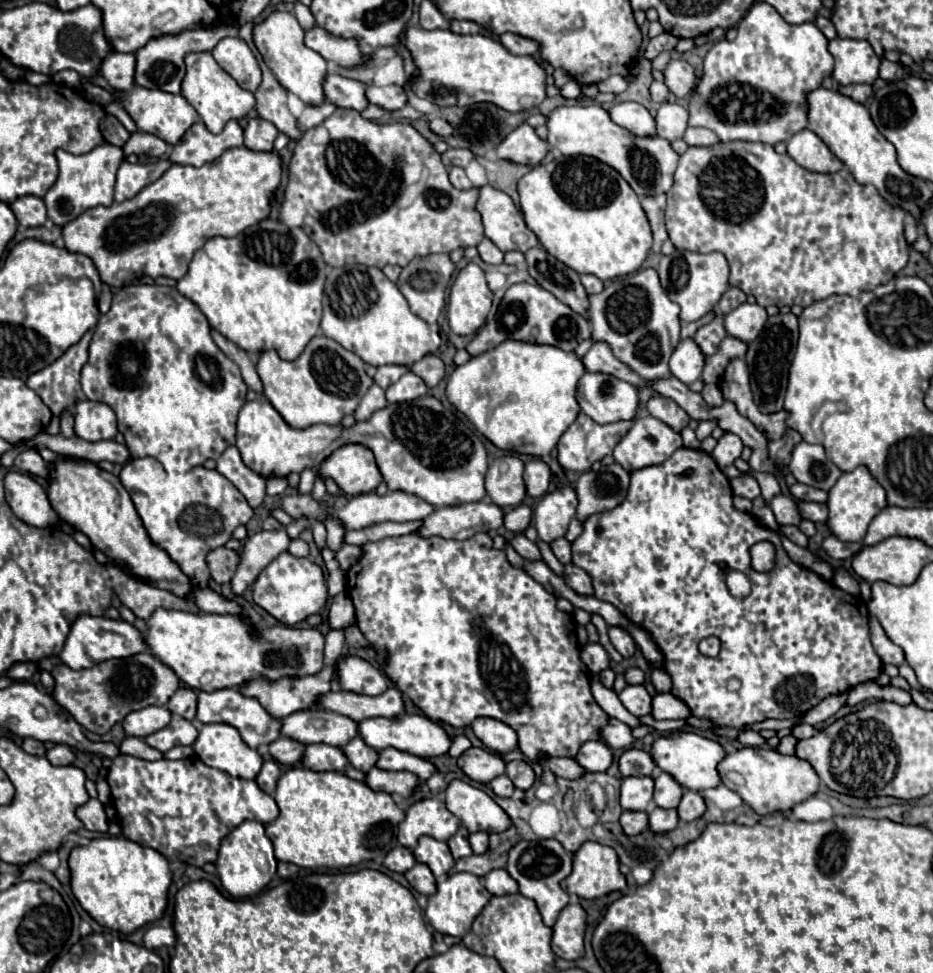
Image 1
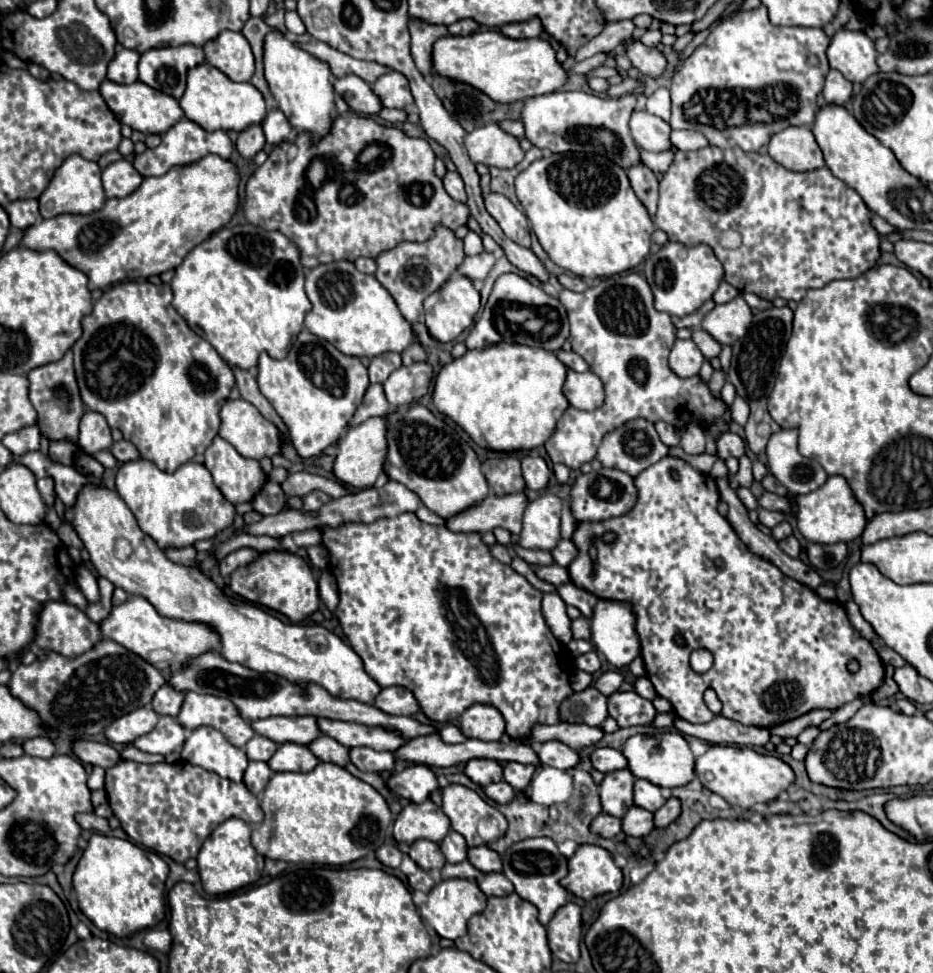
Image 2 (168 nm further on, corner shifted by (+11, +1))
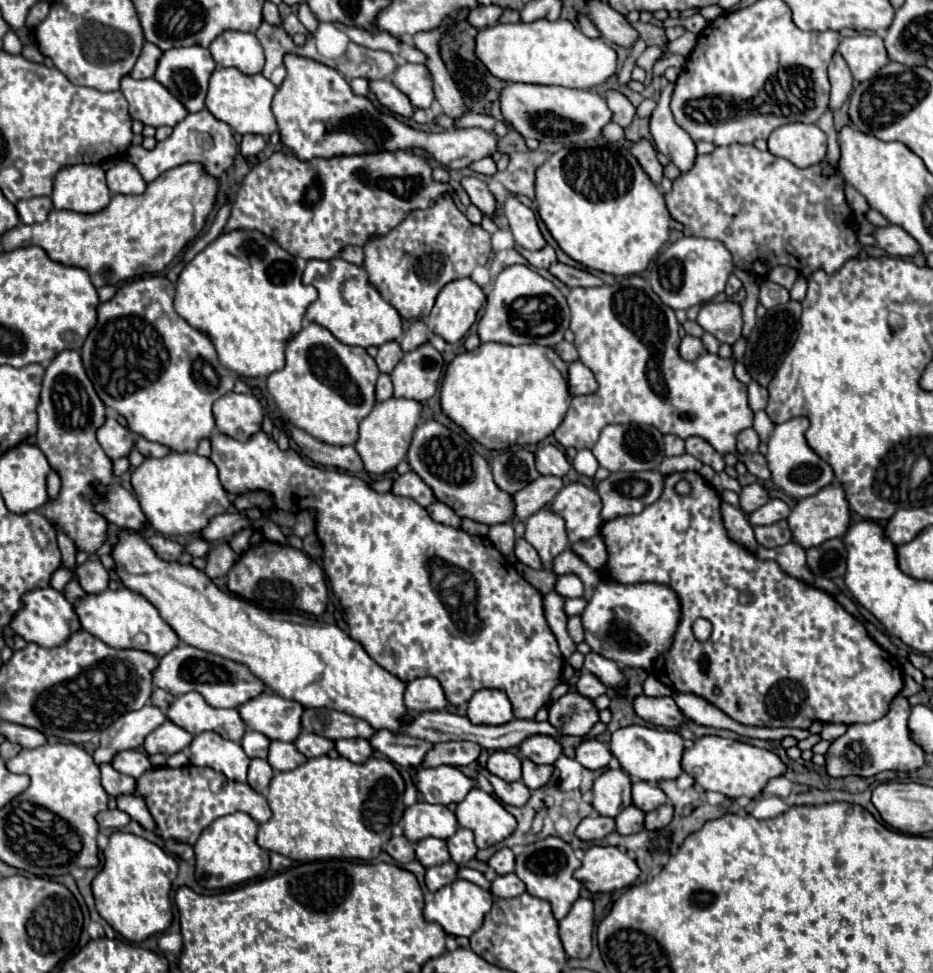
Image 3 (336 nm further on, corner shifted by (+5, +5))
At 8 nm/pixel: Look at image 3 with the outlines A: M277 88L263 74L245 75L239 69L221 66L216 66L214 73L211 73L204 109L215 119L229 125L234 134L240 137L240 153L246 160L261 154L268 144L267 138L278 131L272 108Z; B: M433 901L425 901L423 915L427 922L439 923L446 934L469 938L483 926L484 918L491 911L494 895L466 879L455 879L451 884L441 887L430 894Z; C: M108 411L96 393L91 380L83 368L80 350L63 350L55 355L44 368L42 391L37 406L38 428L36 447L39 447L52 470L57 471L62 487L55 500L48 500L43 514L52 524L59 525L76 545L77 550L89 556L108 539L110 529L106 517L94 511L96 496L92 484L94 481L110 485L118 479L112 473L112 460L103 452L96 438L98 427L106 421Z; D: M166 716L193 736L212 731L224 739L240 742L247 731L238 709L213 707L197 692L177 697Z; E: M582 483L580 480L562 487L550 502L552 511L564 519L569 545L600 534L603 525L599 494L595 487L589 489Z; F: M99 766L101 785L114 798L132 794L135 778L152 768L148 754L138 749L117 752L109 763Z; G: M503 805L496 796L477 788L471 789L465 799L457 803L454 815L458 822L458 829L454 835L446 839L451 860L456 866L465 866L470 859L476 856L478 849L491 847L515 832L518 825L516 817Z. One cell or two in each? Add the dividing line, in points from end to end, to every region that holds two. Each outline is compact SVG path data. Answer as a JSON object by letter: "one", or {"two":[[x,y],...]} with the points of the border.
{"A":{"two":[[240,137],[246,133],[255,133],[261,134],[266,139]]},"B":"one","C":"one","D":"one","E":"one","F":{"two":[[109,762],[120,772],[134,778]]},"G":{"two":[[458,826],[468,828],[471,831],[473,842],[478,848]]}}

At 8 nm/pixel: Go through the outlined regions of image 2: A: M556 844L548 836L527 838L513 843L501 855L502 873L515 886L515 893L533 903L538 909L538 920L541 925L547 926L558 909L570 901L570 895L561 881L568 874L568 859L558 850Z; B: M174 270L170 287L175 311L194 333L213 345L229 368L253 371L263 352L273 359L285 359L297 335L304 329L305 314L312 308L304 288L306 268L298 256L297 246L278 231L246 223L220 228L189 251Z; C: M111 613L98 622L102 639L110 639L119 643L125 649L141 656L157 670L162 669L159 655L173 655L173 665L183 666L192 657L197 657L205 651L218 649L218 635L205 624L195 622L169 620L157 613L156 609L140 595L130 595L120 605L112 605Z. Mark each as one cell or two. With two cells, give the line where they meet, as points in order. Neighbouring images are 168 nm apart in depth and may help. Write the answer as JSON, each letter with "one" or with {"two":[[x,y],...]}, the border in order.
{"A":"one","B":"one","C":"one"}

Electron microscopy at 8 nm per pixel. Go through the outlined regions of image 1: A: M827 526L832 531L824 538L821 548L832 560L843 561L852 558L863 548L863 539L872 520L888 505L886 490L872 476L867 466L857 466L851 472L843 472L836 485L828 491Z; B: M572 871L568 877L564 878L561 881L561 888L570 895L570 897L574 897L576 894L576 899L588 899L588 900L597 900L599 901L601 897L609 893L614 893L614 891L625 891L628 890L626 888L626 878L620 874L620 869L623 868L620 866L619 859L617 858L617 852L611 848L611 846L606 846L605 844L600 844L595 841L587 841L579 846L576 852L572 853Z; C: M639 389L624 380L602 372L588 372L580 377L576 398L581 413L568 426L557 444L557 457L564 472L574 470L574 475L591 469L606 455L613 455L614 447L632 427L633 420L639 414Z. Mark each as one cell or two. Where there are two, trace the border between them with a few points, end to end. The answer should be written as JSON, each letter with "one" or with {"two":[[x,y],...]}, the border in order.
{"A":{"two":[[832,533],[843,541],[862,543]]},"B":"one","C":{"two":[[581,413],[583,412],[598,424],[613,423],[620,420],[632,421]]}}

